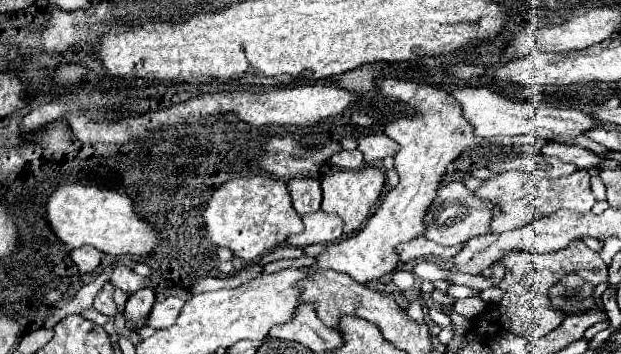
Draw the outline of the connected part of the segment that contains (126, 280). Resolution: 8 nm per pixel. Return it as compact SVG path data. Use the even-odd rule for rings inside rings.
M120 265L112 273L112 285L118 287L118 289L122 289L122 291L126 291L128 295L132 295L132 291L138 291L138 289L146 287L146 279L140 277L140 275L136 275L130 267Z

